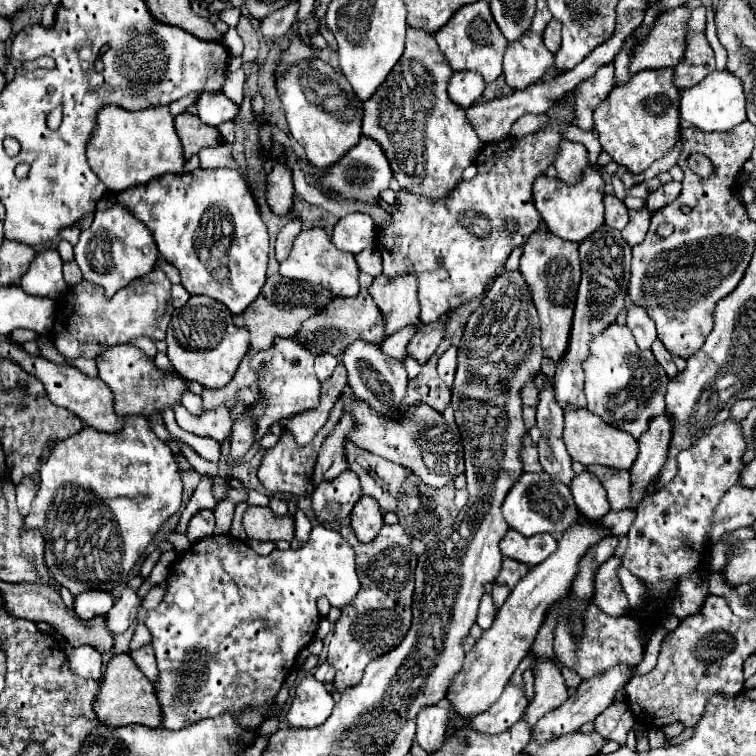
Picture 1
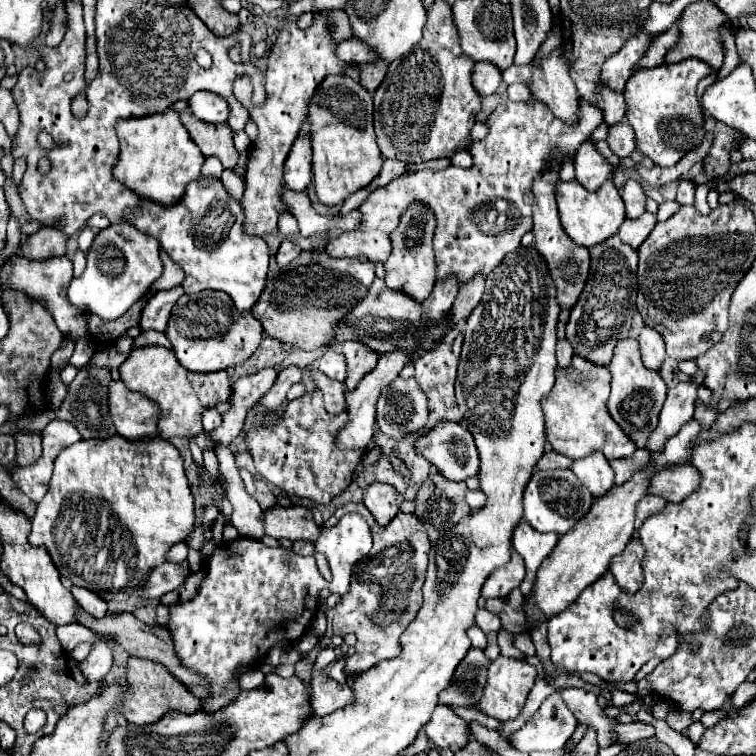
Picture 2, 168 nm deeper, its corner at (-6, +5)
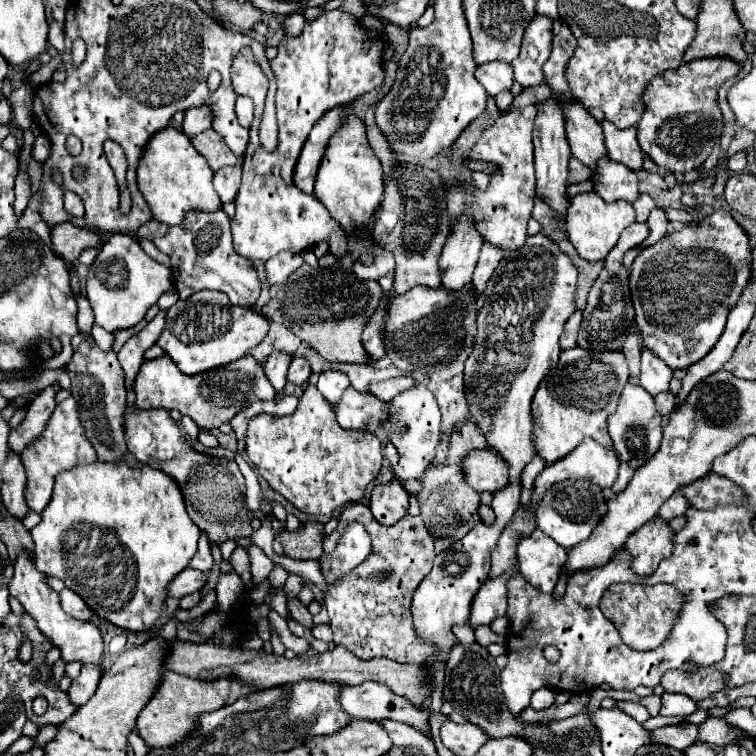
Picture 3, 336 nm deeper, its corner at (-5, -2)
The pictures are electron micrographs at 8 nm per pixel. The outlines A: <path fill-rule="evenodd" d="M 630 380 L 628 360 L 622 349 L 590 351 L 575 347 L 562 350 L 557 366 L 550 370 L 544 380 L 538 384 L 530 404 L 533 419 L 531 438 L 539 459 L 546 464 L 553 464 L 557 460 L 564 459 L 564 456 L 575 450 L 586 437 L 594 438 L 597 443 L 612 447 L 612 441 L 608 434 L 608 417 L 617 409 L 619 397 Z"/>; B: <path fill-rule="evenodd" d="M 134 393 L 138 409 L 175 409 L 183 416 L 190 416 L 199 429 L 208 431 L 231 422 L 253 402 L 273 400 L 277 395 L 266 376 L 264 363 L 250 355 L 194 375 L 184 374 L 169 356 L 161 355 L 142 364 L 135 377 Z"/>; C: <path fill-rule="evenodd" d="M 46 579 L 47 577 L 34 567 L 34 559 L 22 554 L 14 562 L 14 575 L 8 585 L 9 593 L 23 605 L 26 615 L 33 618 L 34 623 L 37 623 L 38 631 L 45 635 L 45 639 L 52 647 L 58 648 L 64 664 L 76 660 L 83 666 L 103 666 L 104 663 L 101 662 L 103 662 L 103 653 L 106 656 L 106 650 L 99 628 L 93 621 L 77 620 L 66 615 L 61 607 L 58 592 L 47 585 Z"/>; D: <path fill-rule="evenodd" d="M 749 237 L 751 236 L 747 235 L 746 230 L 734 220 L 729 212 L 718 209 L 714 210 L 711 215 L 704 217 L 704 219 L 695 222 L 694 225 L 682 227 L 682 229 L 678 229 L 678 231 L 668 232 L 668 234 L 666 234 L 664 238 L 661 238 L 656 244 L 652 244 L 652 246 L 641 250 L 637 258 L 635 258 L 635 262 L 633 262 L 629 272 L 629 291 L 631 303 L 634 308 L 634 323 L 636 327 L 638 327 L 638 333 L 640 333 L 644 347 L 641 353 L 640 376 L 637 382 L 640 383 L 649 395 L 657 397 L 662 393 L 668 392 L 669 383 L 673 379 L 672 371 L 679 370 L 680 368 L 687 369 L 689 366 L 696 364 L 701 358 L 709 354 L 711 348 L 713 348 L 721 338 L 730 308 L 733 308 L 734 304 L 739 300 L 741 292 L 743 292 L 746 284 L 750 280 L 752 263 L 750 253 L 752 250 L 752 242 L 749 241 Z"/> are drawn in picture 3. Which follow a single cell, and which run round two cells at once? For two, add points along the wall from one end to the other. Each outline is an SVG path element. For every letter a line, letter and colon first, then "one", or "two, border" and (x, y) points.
A: one
B: one
C: one
D: two, border (644, 349), (647, 348), (654, 355), (657, 355), (672, 370)

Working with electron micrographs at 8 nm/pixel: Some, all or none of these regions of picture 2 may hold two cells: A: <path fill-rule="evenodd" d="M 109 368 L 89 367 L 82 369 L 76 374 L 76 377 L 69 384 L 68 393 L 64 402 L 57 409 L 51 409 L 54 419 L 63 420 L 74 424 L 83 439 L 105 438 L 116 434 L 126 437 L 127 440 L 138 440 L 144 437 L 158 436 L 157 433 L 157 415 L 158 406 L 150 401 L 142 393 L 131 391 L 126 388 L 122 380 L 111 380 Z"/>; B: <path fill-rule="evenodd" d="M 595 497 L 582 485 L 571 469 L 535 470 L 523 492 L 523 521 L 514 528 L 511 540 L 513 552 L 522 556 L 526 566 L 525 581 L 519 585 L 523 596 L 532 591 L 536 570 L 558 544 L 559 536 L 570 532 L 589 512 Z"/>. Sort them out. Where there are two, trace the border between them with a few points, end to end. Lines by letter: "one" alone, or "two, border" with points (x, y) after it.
A: two, border (111, 380), (107, 385), (106, 402), (113, 429), (117, 433)
B: two, border (523, 521), (540, 532), (550, 531), (556, 532), (559, 535)

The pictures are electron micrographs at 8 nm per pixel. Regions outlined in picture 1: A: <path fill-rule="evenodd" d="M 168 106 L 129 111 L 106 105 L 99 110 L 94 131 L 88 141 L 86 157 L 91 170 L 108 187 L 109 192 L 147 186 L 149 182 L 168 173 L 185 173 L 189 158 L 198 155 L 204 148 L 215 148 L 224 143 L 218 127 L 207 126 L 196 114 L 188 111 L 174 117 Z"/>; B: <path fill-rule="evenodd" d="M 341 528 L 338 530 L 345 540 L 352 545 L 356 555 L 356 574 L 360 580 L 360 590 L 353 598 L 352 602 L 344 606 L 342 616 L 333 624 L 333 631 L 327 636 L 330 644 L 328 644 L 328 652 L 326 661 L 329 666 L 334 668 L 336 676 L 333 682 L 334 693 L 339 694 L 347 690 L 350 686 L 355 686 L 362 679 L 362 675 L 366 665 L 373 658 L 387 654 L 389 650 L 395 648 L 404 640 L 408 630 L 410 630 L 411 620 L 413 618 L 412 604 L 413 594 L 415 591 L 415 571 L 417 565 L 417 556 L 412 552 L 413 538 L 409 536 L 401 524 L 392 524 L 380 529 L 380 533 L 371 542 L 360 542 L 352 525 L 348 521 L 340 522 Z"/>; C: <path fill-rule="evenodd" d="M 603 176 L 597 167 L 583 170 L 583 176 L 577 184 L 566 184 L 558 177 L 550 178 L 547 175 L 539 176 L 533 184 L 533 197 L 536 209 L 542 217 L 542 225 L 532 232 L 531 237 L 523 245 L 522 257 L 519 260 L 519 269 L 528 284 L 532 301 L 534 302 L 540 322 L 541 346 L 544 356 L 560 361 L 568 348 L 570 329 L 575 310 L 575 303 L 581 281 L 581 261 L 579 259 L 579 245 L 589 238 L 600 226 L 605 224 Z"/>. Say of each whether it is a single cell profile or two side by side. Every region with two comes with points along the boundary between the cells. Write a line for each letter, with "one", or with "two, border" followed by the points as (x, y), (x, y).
A: two, border (174, 117), (175, 132), (181, 142), (183, 157), (186, 161)
B: one
C: two, border (542, 223), (555, 235), (575, 242), (578, 245)

